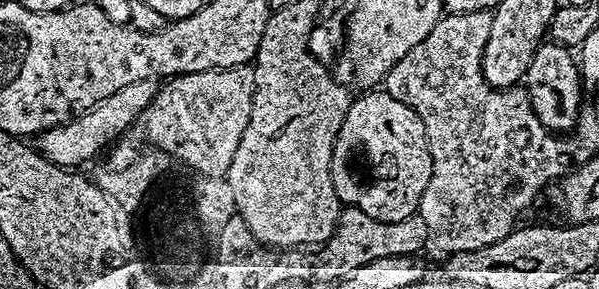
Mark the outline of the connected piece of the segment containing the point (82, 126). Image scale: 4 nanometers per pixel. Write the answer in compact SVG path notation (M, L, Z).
M157 79L133 81L133 85L125 85L125 89L117 89L113 97L105 97L95 107L90 107L87 112L59 127L51 127L48 131L40 131L37 136L37 150L51 163L68 169L82 168L82 163L87 163L102 147L107 147L122 131L131 127L131 122L142 116L143 110L153 101L159 92L161 83Z

